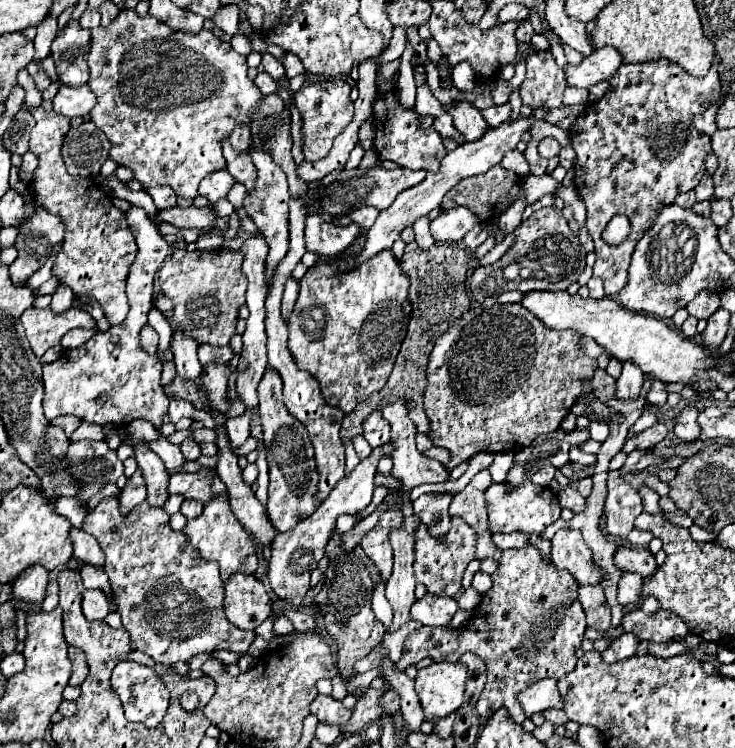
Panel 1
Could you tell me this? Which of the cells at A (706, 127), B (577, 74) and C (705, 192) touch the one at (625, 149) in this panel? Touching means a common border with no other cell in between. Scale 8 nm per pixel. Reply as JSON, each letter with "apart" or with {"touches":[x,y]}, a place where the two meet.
{"A":{"touches":[694,125]},"B":{"touches":[616,72]},"C":{"touches":[699,182]}}

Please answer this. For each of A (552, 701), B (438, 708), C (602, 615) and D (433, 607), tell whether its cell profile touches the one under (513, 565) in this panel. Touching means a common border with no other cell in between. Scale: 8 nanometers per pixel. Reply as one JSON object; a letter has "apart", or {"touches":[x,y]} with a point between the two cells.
{"A":{"touches":[528,687]},"B":{"touches":[447,661]},"C":{"touches":[581,606]},"D":{"touches":[434,626]}}

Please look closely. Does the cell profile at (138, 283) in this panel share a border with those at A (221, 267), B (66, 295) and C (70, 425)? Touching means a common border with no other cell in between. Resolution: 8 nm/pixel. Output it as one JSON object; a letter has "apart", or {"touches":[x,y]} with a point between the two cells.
{"A":{"touches":[161,266]},"B":"apart","C":{"touches":[67,414]}}

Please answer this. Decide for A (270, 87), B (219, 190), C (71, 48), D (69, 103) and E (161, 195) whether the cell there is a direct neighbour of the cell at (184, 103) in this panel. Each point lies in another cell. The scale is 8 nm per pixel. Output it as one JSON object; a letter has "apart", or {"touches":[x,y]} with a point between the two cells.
{"A":{"touches":[257,88]},"B":{"touches":[205,177]},"C":{"touches":[87,57]},"D":{"touches":[95,97]},"E":{"touches":[167,185]}}

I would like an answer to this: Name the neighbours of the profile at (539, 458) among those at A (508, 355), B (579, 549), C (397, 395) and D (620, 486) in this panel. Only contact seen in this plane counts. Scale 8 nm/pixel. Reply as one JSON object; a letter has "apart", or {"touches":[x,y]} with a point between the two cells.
{"A":{"touches":[535,438]},"B":"apart","C":"apart","D":"apart"}

